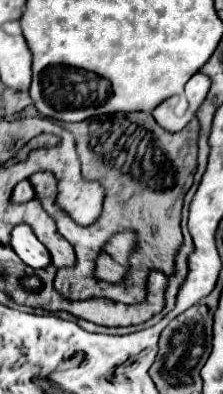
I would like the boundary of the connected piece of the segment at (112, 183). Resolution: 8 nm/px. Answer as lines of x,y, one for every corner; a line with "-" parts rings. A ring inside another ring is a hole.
131,112
131,114
113,114
113,116
95,116
91,120
83,120
77,124
65,124
65,128
73,130
77,136
77,152
83,164
83,176
87,180
95,180
105,188
103,212
97,222
89,226
77,224
69,214
65,214
55,200
51,200
51,184
57,184
55,176
49,172
37,172
31,176
31,184
35,188
35,196
41,200
43,208
57,222
59,232
71,242
75,248
75,264
67,268
59,268
55,276
55,288
69,300
87,300
87,298
109,298
123,304
139,304
145,300
147,292
143,286
143,278
149,278
151,270
159,270
165,276
175,274
175,254
183,246
181,234
181,208
187,190
193,184
193,176
197,170
197,138
199,138
199,122
193,120
183,132
163,132
155,118
147,112
-
133,230
139,238
139,250
131,256
129,264
129,282
117,286
103,282
95,276
95,260
109,240
109,236

